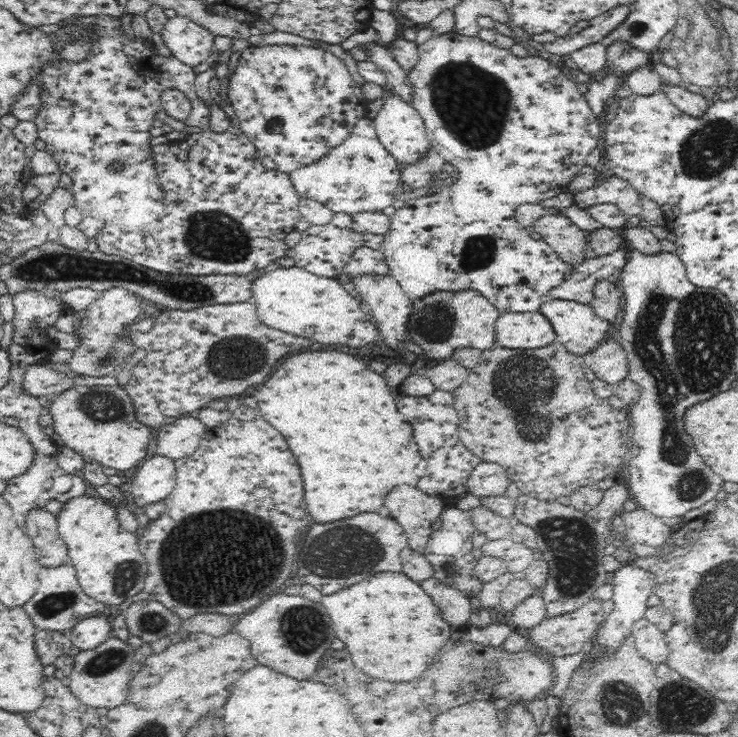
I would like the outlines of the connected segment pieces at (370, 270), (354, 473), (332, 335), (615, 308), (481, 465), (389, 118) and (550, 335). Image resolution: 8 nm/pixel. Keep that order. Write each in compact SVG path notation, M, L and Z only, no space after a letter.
M366 245L354 250L350 262L342 268L342 272L343 276L349 277L349 280L354 280L360 275L390 275L382 249L375 250Z
M316 350L316 352L300 352L296 356L290 356L286 358L278 370L266 380L261 383L262 386L258 386L260 390L254 392L254 396L258 398L258 404L260 404L260 412L266 414L268 422L278 430L282 432L282 436L288 436L288 446L292 446L298 462L300 462L300 468L302 468L302 478L304 478L304 490L306 490L306 506L308 506L308 514L314 522L330 522L330 520L340 520L340 518L346 518L346 516L354 516L354 514L360 514L360 512L380 512L382 508L382 502L384 502L384 496L390 492L390 488L398 486L398 484L408 484L417 486L417 482L426 474L426 460L420 455L420 449L416 445L413 436L413 427L406 422L406 416L402 416L398 412L398 406L388 390L388 384L386 380L376 374L374 370L370 370L364 360L360 360L358 356L350 356L350 354L344 354L340 350Z
M293 264L291 267L279 266L272 272L265 272L264 276L253 280L251 286L252 300L258 308L256 314L258 314L260 322L270 328L284 330L284 332L290 332L296 336L306 336L320 344L342 344L342 346L352 346L352 348L364 346L364 344L376 340L376 336L378 336L378 328L376 328L374 320L362 310L362 304L358 300L354 300L342 284L338 284L338 280L314 276Z
M598 280L589 306L602 320L615 325L623 311L623 293L618 283Z
M480 461L470 473L467 490L479 497L502 496L510 483L505 468L498 463Z
M398 92L386 98L381 110L373 118L378 140L402 166L415 163L432 148L420 113L410 104L408 97Z
M540 311L502 313L496 320L494 337L498 347L537 349L556 341L556 332Z

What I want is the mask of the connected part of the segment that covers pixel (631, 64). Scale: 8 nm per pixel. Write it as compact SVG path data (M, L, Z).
M614 41L606 50L607 60L610 60L623 76L651 64L651 54L624 41Z

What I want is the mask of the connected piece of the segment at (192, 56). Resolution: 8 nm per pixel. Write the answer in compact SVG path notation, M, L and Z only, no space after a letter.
M177 14L173 18L169 18L164 28L160 30L160 35L170 49L172 56L197 70L200 69L201 65L214 50L215 35L206 27L195 23L190 17Z

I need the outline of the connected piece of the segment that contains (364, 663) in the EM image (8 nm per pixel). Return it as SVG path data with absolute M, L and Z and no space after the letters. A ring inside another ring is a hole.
M402 572L374 574L370 580L324 596L322 606L332 620L330 628L336 630L331 634L338 634L346 644L354 664L383 681L410 682L420 676L438 652L438 646L430 646L430 640L424 638L436 638L442 648L452 630L422 586Z

